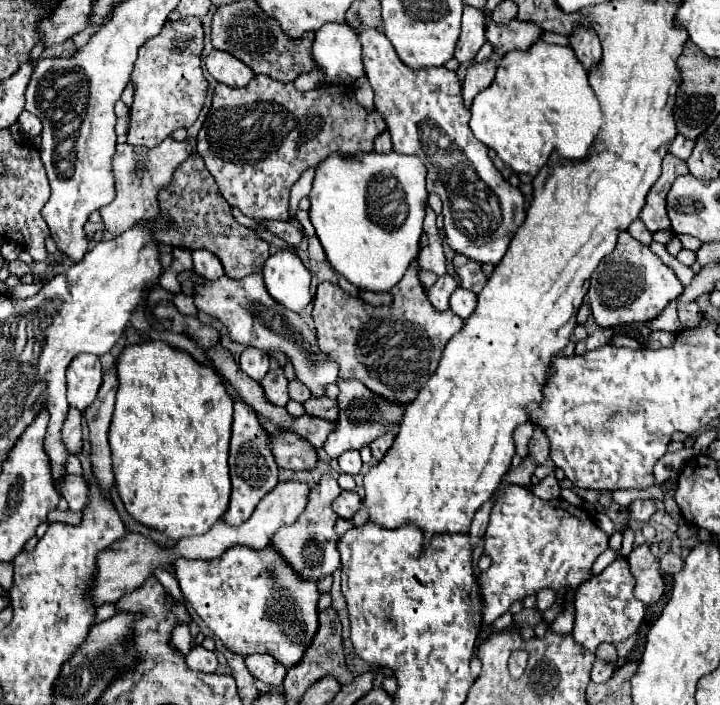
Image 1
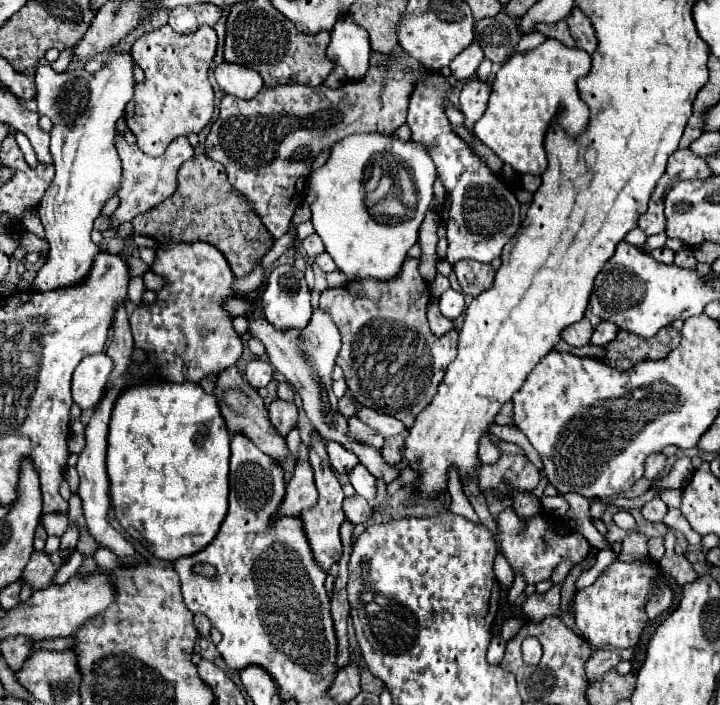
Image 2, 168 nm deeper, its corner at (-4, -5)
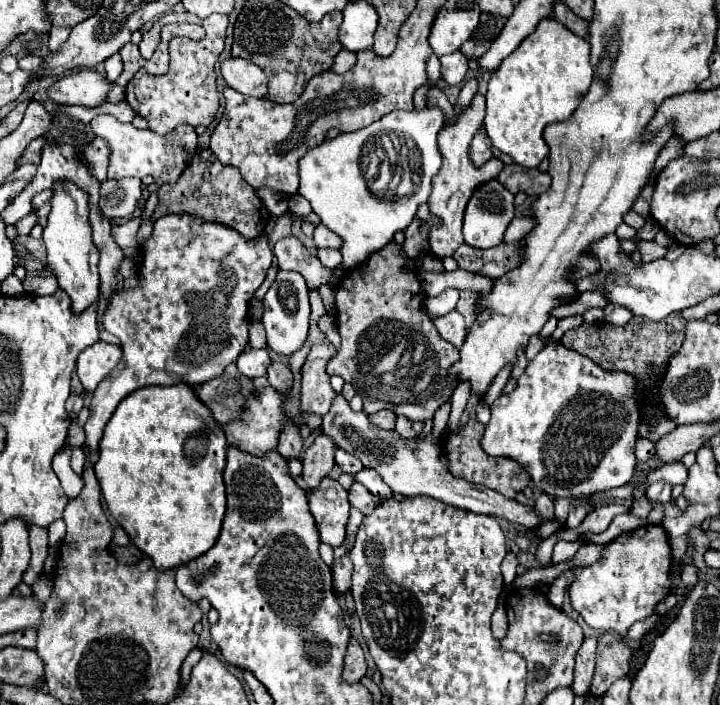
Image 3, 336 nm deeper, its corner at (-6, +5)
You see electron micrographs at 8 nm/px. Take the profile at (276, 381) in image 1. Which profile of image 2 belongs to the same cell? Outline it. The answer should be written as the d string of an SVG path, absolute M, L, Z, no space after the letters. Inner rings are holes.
M273 399L269 405L269 419L277 427L281 435L287 435L289 429L297 423L297 407L295 403Z

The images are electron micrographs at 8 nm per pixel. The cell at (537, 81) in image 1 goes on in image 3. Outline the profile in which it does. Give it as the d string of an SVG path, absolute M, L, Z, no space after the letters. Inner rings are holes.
M553 17L541 19L535 31L525 37L521 45L491 75L485 95L485 129L493 147L511 155L521 167L537 167L547 157L543 127L570 117L581 95L585 95L589 89L591 79L593 67L589 63L589 41L571 33Z

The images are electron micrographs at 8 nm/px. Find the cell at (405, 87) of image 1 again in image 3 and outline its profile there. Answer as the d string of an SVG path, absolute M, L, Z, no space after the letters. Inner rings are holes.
M495 179L481 185L463 217L463 237L465 243L477 249L491 249L503 241L505 229L515 217L513 195L503 189Z

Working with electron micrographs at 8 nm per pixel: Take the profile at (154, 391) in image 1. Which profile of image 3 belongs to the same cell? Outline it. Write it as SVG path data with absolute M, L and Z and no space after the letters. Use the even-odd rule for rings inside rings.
M173 385L173 387L143 387L135 393L131 393L129 397L125 397L113 417L109 419L109 423L103 429L103 437L99 441L99 459L95 463L95 475L97 481L101 485L101 493L105 497L107 509L111 511L111 515L119 521L119 525L125 529L125 533L129 535L131 543L137 545L147 557L151 557L153 565L157 571L167 571L167 569L177 569L179 565L187 565L189 561L197 559L199 555L203 555L205 551L209 551L221 531L221 523L223 523L223 515L225 515L225 483L223 483L223 465L225 465L225 453L227 453L227 439L225 433L221 431L221 427L215 423L215 419L211 417L211 413L207 413L205 405L199 405L199 399L195 397L195 391L187 385Z

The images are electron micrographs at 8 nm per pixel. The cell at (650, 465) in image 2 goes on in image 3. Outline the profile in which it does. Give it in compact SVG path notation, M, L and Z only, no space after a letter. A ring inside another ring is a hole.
M637 439L637 443L635 443L635 457L637 457L637 461L649 461L655 455L655 449L653 447L655 445L651 441Z

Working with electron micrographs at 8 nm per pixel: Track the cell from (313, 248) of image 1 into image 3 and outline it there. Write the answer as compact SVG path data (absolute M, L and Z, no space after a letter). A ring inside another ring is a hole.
M319 249L317 257L321 259L321 263L329 269L335 269L341 265L341 251L337 249Z

